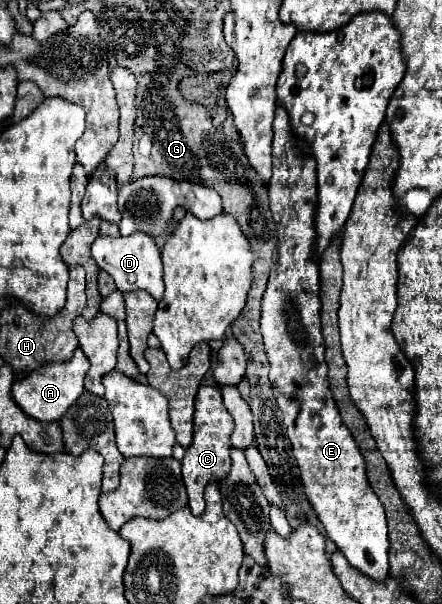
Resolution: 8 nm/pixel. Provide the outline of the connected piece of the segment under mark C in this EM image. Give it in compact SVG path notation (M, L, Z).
M201 386L195 398L195 434L191 446L185 450L183 458L183 482L189 494L189 508L195 516L201 516L205 510L205 500L203 500L203 488L209 482L219 480L225 476L231 468L231 458L229 458L229 436L233 432L233 418L229 412L225 412L225 404L221 400L221 392L217 386Z

